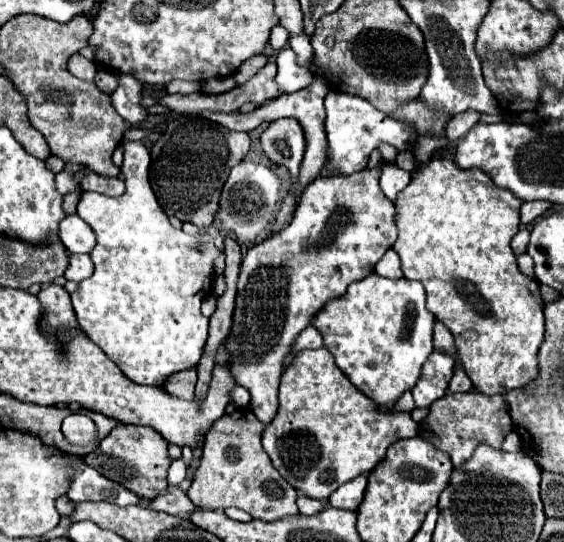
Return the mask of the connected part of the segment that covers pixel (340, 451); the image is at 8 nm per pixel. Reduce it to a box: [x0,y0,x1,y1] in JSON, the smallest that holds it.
[263,347,417,501]

